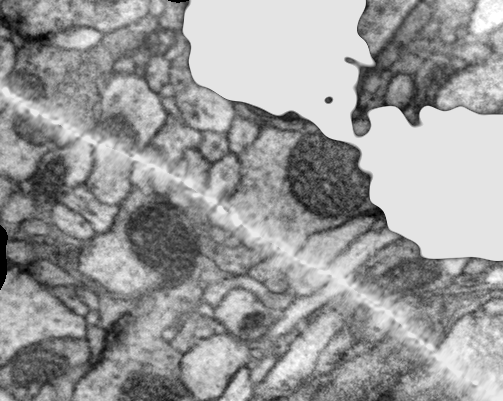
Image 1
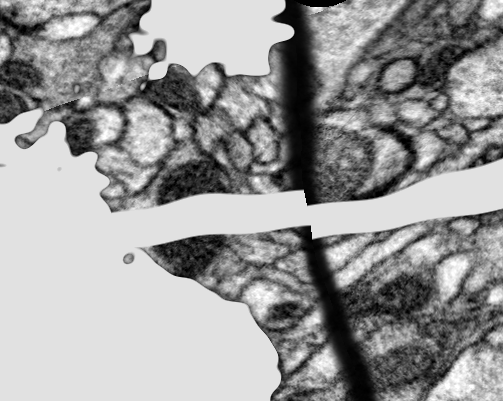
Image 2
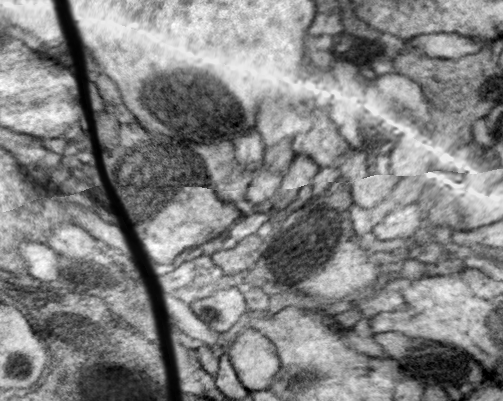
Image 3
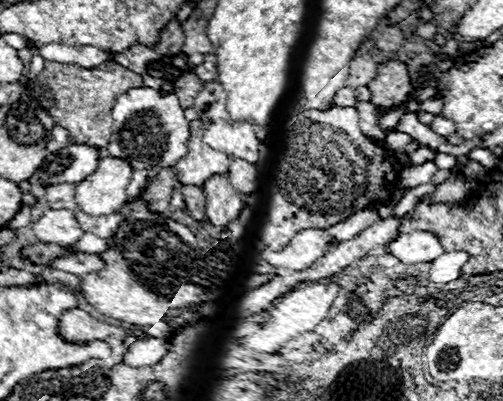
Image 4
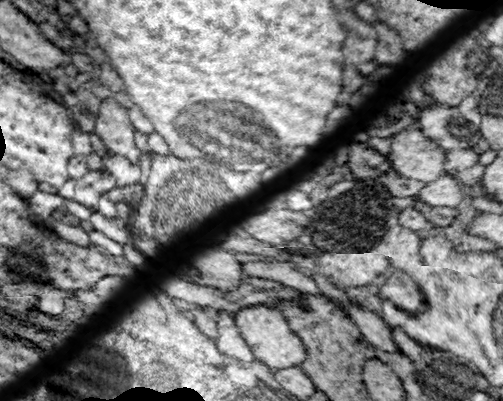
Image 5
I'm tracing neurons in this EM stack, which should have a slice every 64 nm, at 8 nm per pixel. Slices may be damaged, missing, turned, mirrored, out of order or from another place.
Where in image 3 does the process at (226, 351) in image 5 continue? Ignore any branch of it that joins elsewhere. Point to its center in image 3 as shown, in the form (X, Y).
(225, 380)

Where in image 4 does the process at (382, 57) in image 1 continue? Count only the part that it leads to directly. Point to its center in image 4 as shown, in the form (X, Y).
(390, 41)

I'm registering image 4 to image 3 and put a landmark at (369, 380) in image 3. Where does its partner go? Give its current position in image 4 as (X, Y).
(141, 393)

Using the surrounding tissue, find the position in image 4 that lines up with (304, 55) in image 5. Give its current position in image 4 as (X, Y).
(248, 39)

